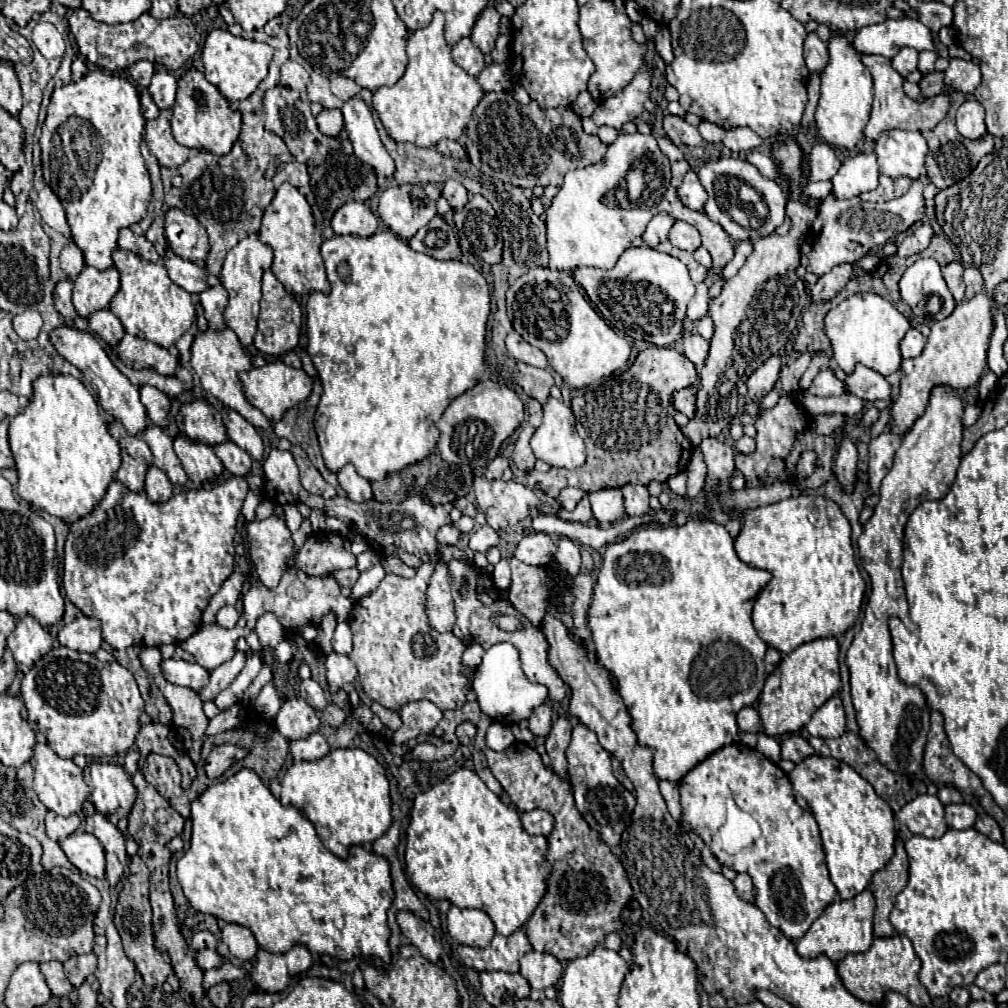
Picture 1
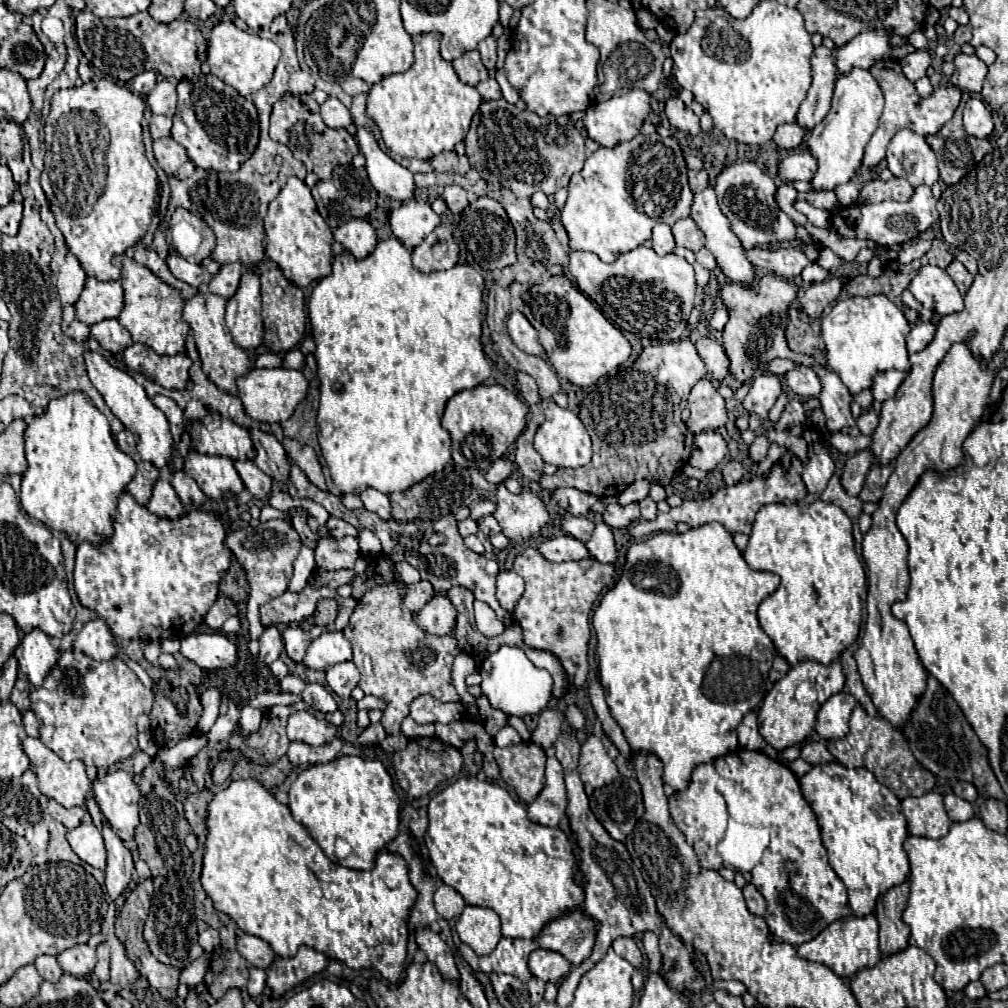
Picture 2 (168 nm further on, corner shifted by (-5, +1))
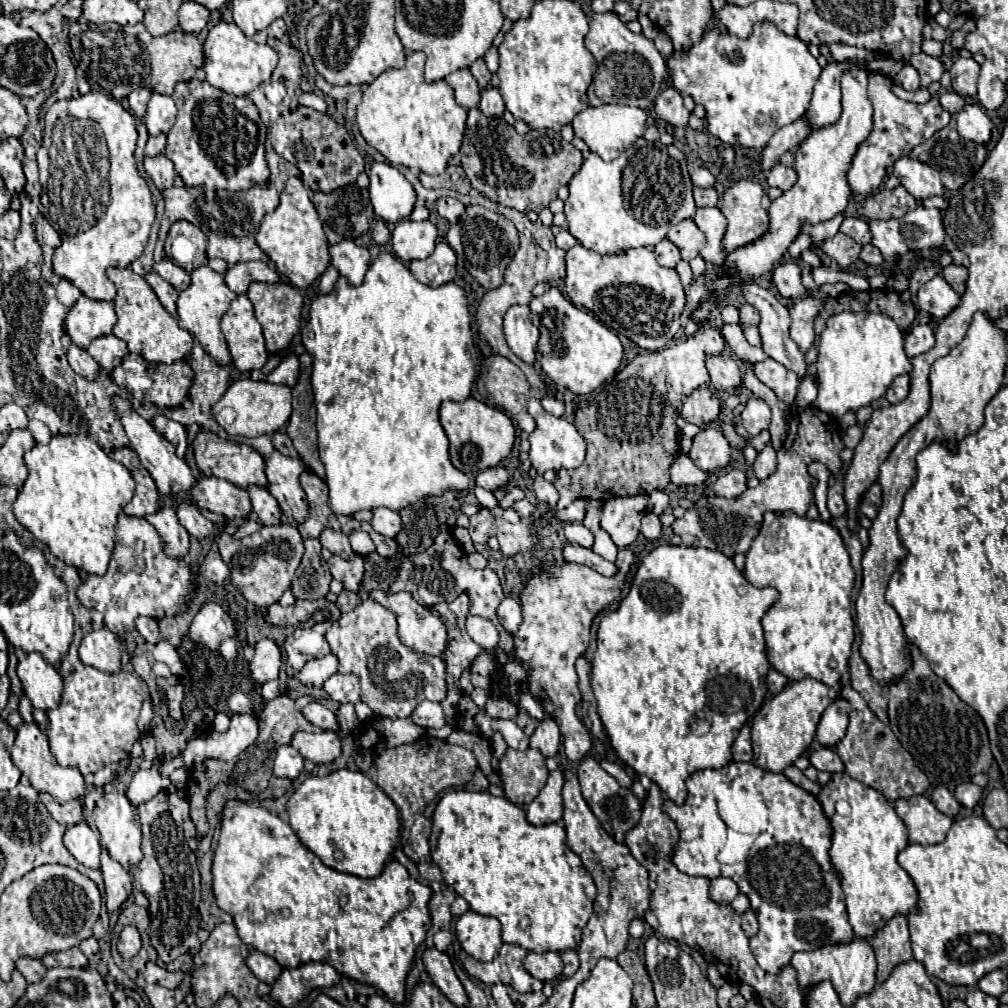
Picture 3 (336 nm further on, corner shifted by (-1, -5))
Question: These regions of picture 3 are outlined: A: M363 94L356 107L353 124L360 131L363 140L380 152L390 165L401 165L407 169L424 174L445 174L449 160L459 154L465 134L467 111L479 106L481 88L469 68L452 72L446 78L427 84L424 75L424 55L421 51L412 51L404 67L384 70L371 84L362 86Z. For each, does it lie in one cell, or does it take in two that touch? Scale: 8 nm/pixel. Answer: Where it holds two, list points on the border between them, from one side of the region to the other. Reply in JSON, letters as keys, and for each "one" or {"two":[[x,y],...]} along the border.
{"A":{"two":[[442,79],[451,88],[455,101],[467,110]]}}

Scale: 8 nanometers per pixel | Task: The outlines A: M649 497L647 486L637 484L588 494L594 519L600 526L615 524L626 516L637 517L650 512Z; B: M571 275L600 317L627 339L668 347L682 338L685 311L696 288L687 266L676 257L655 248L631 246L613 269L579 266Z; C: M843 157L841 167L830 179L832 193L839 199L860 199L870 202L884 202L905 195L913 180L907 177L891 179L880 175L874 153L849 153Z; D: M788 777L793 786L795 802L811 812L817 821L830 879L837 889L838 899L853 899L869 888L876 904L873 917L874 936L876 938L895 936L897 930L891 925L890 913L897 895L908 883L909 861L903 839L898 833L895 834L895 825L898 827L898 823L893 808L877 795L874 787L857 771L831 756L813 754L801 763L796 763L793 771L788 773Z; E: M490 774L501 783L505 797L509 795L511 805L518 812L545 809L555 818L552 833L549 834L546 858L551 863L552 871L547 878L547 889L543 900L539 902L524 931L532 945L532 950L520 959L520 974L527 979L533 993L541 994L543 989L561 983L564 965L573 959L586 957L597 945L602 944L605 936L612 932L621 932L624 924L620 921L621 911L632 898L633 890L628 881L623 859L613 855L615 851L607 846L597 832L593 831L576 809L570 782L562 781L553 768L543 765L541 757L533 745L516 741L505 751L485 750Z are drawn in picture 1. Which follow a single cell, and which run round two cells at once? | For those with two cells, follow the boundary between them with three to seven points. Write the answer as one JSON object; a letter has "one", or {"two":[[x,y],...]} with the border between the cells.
{"A":{"two":[[620,488],[624,513],[626,515]]},"B":"one","C":{"two":[[880,175],[877,179],[878,184],[860,196]]},"D":{"two":[[898,836],[895,839],[894,852],[890,859],[884,867],[871,877],[868,887]]},"E":{"two":[[532,950],[549,952],[564,963]]}}

